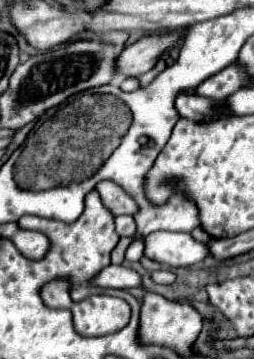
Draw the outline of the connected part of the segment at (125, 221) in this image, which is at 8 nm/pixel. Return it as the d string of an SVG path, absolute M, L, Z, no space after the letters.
M131 215L115 217L115 225L117 225L117 233L121 237L135 237L137 235L137 225L135 225L135 219Z

